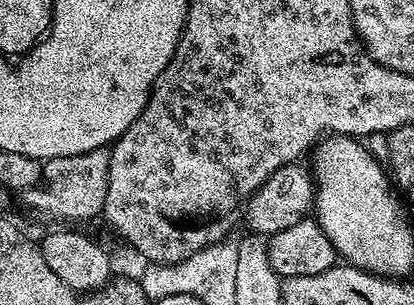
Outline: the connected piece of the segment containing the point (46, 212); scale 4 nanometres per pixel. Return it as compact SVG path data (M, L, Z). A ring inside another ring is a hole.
M94 148L90 152L82 152L78 156L58 156L49 158L43 163L40 185L23 191L22 198L32 210L37 210L44 218L53 218L56 224L76 224L79 218L92 218L101 213L106 200L106 184L108 183L108 155L105 148Z

